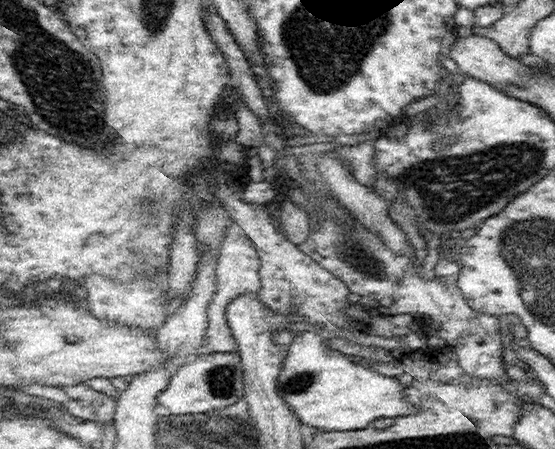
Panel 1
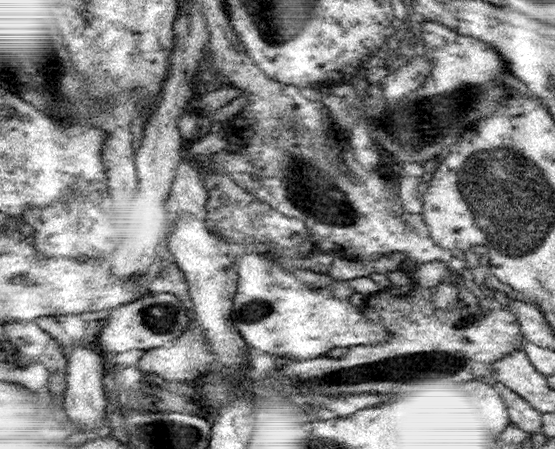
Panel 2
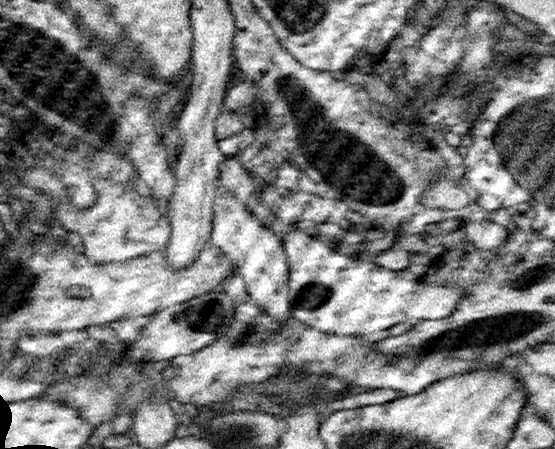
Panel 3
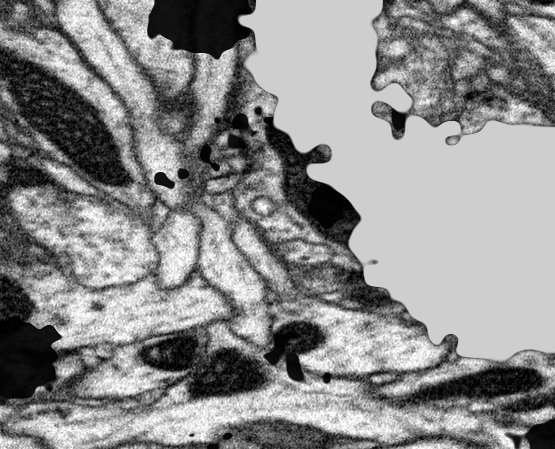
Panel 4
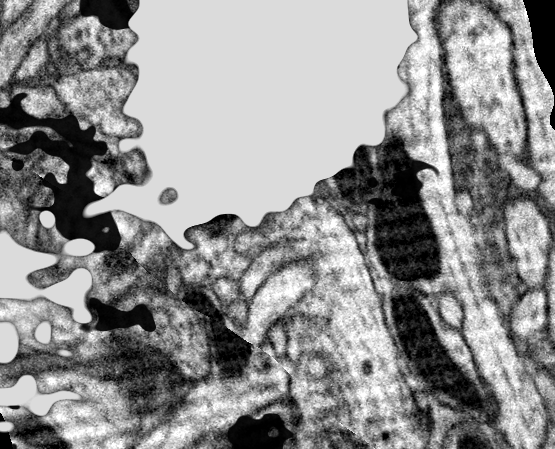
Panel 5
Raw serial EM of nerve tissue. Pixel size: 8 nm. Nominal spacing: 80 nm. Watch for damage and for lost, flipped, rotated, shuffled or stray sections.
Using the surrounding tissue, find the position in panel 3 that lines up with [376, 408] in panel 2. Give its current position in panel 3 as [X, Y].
[442, 381]

